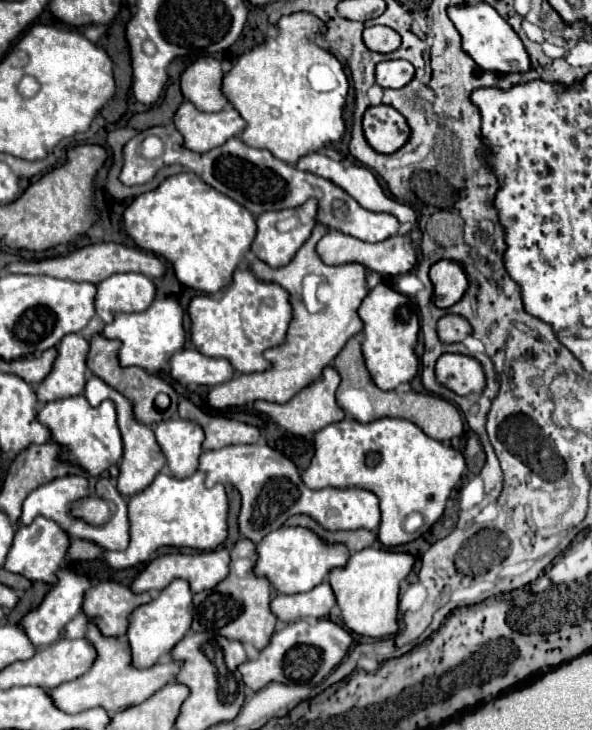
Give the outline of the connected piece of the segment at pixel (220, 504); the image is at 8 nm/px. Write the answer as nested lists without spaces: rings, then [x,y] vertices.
[[[203,471],[191,477],[175,479],[159,473],[153,483],[129,499],[129,547],[125,551],[105,553],[105,561],[113,569],[127,569],[147,563],[153,553],[163,547],[191,547],[211,551],[227,539],[227,495],[221,483],[205,487]]]

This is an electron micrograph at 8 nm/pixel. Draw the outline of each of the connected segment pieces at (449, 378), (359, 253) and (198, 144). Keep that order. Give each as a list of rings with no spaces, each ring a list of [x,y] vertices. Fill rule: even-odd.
[[[441,355],[435,365],[435,377],[443,387],[457,395],[469,395],[473,391],[483,391],[485,387],[483,369],[479,367],[479,361],[469,355]]]
[[[329,231],[323,235],[323,239],[317,243],[317,253],[321,257],[323,263],[327,265],[343,265],[343,263],[359,263],[369,271],[381,273],[381,275],[403,275],[409,273],[413,269],[413,265],[417,263],[417,255],[415,255],[415,247],[411,245],[409,235],[393,235],[385,241],[379,243],[367,243],[367,241],[359,241],[351,235],[343,235],[341,231]]]
[[[183,101],[173,115],[173,125],[185,139],[185,147],[197,153],[207,153],[227,139],[241,135],[245,121],[233,107],[225,107],[217,113],[199,111],[193,103]]]

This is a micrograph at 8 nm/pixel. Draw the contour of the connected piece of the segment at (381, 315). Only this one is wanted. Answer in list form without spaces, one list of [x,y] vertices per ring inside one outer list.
[[[379,283],[361,301],[357,313],[363,321],[363,343],[361,343],[363,359],[365,359],[365,365],[367,365],[367,371],[371,375],[373,383],[377,387],[389,391],[389,389],[395,389],[401,383],[411,381],[417,375],[417,367],[419,367],[419,361],[415,357],[415,343],[417,343],[417,333],[419,333],[419,309],[415,307],[415,299],[405,297],[399,291],[395,291],[393,287]]]

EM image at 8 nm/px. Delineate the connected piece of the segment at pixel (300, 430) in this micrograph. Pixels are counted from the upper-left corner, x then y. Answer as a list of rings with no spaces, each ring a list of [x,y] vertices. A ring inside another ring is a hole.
[[[325,367],[321,377],[317,381],[313,381],[311,385],[303,387],[297,395],[293,395],[287,403],[279,405],[279,403],[269,403],[269,401],[255,401],[253,405],[255,411],[265,414],[270,420],[275,421],[279,427],[283,427],[285,431],[293,433],[293,435],[309,435],[309,433],[317,433],[319,429],[323,429],[329,423],[337,423],[345,417],[343,409],[337,405],[335,401],[335,391],[339,387],[341,379],[339,373],[333,367]]]

